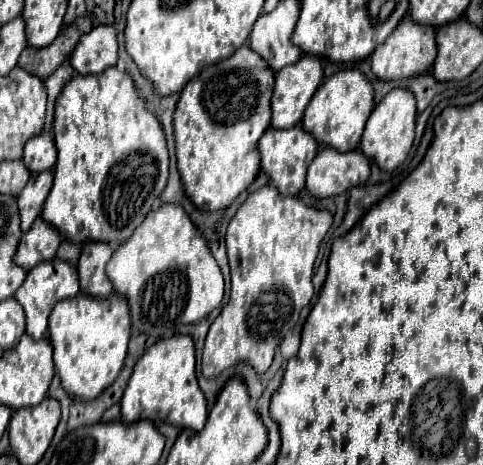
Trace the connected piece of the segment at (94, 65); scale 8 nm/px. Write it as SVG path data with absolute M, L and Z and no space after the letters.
M99 24L89 34L81 36L77 48L71 54L71 64L79 74L101 74L103 68L115 66L115 62L115 28L109 28L107 24Z

